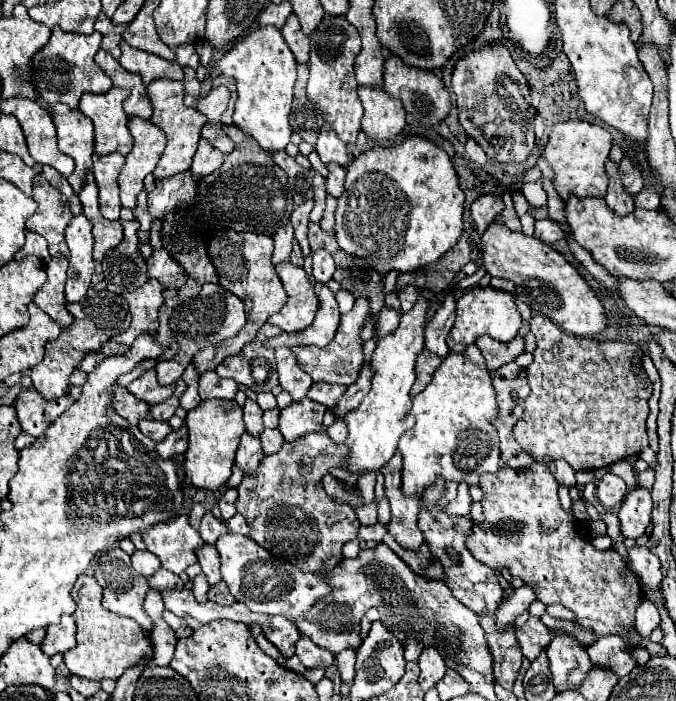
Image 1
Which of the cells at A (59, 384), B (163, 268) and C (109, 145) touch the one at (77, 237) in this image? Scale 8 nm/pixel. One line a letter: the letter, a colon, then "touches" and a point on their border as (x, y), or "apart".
A: touches (81, 298)
B: apart
C: apart

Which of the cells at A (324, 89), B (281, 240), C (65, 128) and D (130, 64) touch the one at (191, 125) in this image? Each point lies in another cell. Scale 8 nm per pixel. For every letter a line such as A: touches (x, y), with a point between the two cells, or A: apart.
A: apart
B: apart
C: apart
D: touches (163, 78)

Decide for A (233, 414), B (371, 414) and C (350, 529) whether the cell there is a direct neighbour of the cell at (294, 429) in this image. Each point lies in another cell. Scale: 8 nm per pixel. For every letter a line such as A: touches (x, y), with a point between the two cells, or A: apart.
A: apart
B: apart
C: touches (302, 436)

